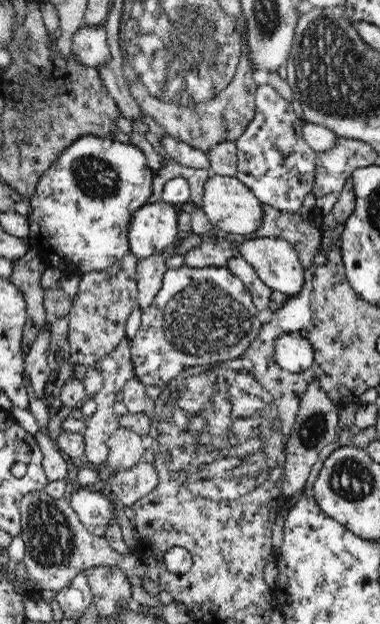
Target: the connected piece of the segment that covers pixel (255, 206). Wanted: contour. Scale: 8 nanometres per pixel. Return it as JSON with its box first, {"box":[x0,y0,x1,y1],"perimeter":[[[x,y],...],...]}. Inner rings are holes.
{"box":[201,175,263,236],"perimeter":[[[210,175],[204,186],[201,208],[213,225],[214,230],[223,230],[228,234],[251,236],[263,224],[263,205],[239,179],[232,176]]]}

